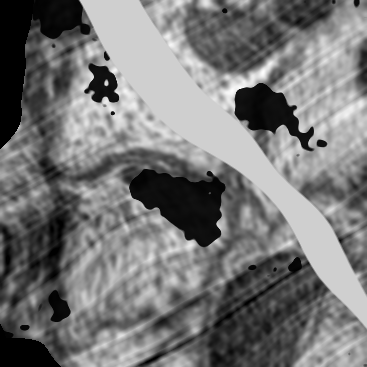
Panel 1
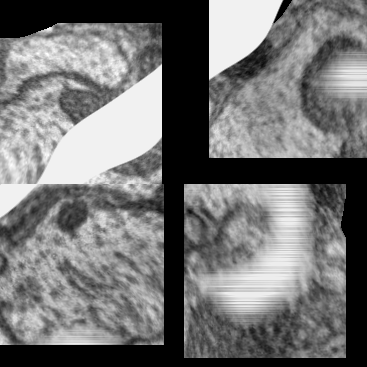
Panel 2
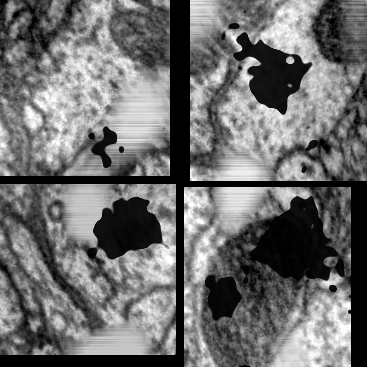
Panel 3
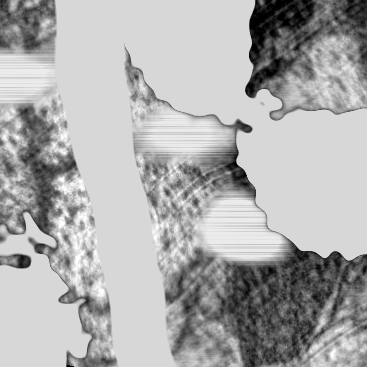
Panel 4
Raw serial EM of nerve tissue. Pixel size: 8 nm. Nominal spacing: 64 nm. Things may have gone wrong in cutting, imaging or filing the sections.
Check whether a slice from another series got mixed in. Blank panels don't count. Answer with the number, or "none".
none

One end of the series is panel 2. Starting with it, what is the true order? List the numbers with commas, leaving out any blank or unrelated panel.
2, 3, 1, 4

